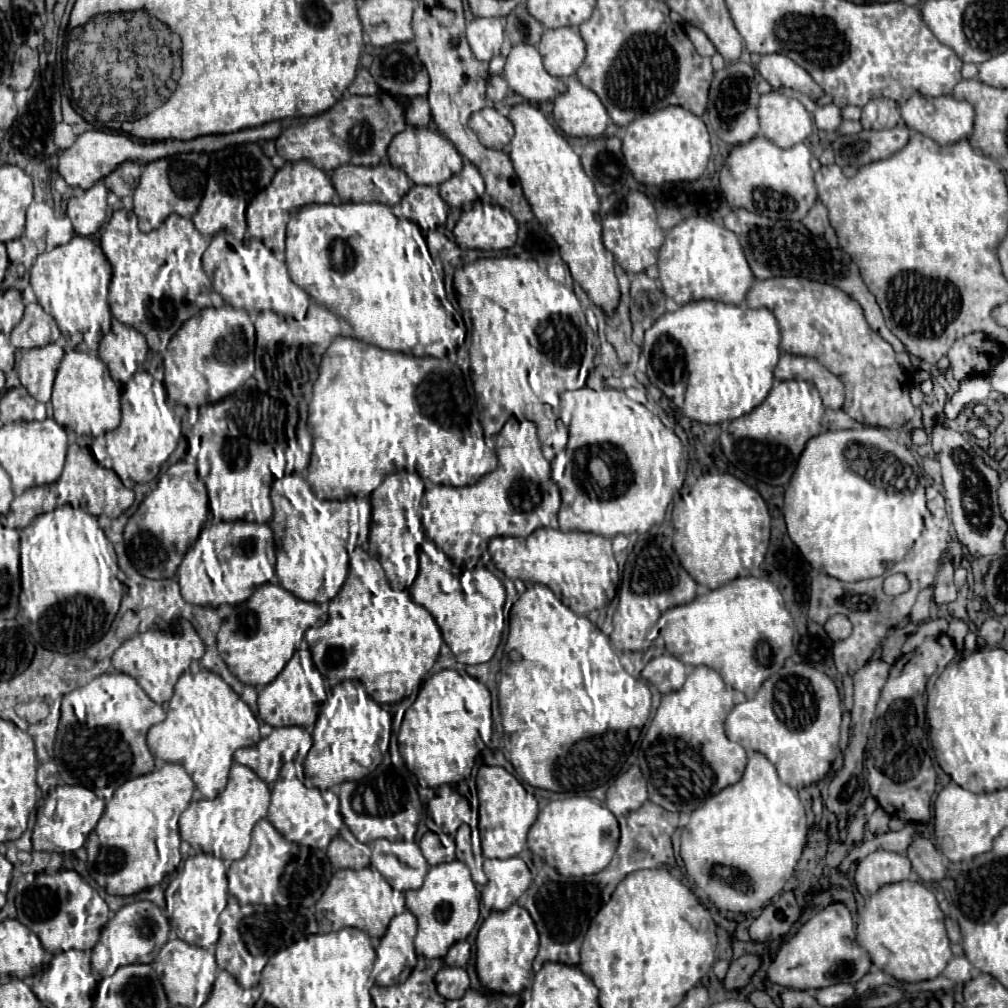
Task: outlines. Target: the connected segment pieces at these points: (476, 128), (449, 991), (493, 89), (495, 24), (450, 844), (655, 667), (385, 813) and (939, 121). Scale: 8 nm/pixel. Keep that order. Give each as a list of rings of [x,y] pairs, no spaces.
[[[485,107],[471,115],[469,127],[489,149],[505,149],[513,137],[513,125],[495,107]]]
[[[443,967],[435,977],[437,993],[445,999],[461,999],[469,989],[469,977],[461,967]]]
[[[493,75],[489,79],[489,83],[487,83],[487,91],[485,91],[487,99],[493,101],[493,103],[497,103],[497,101],[503,101],[507,97],[507,93],[509,93],[507,81],[501,75]]]
[[[475,17],[467,25],[467,41],[473,51],[473,55],[479,61],[489,61],[491,57],[499,55],[499,49],[503,45],[503,23],[497,17],[483,19]]]
[[[437,828],[437,831],[439,834],[428,829],[419,841],[423,857],[427,859],[429,865],[439,865],[439,863],[447,863],[455,859],[454,838],[444,833],[442,828]]]
[[[665,653],[651,659],[641,671],[641,677],[653,683],[661,693],[671,693],[683,687],[687,677],[687,667],[677,657]]]
[[[401,759],[393,761],[395,763],[391,765],[383,765],[383,771],[375,771],[361,781],[341,783],[339,801],[343,821],[361,843],[371,843],[381,837],[389,841],[413,841],[415,838],[421,815],[421,803],[415,787],[417,779]]]
[[[913,95],[905,105],[901,105],[901,117],[909,129],[915,129],[939,145],[951,145],[967,139],[973,133],[973,105],[967,101],[957,101],[953,97],[925,97]]]

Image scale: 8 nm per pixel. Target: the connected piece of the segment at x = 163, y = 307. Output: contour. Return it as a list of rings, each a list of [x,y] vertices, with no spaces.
[[[119,209],[113,213],[111,221],[107,223],[103,235],[101,235],[101,249],[105,251],[111,267],[113,267],[113,279],[109,283],[109,309],[111,315],[139,331],[145,339],[151,351],[161,353],[165,351],[169,339],[177,333],[181,323],[185,323],[189,317],[197,315],[205,307],[213,307],[213,283],[205,275],[201,267],[201,255],[207,249],[207,239],[195,229],[193,221],[189,217],[181,215],[169,215],[165,223],[151,231],[143,233],[137,227],[137,217],[133,211]]]

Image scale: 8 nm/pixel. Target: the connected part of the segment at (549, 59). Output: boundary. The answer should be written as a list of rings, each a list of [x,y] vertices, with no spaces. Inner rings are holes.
[[[559,27],[547,29],[539,43],[539,53],[543,57],[545,71],[553,77],[575,75],[577,67],[585,59],[585,43],[581,39],[579,27]]]

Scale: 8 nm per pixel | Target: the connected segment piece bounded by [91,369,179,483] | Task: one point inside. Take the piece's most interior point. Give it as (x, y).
(136, 450)

